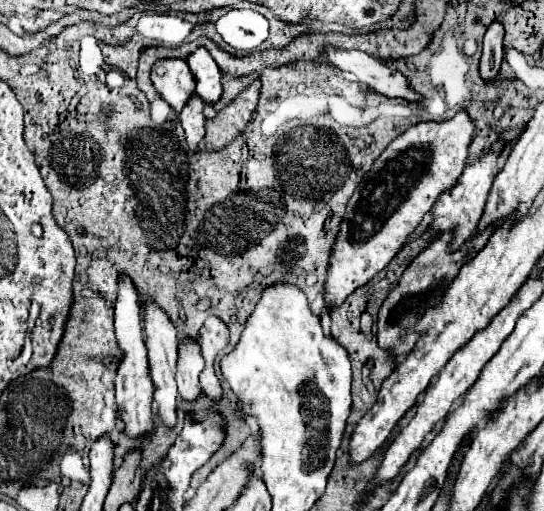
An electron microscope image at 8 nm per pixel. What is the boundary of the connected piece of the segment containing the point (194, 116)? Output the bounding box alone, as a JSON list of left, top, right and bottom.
[178,95,204,153]

